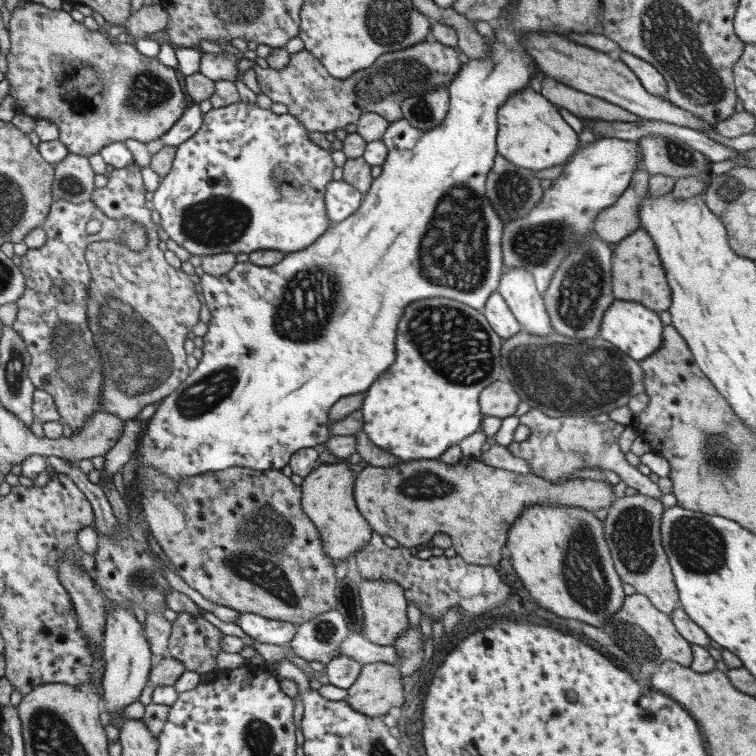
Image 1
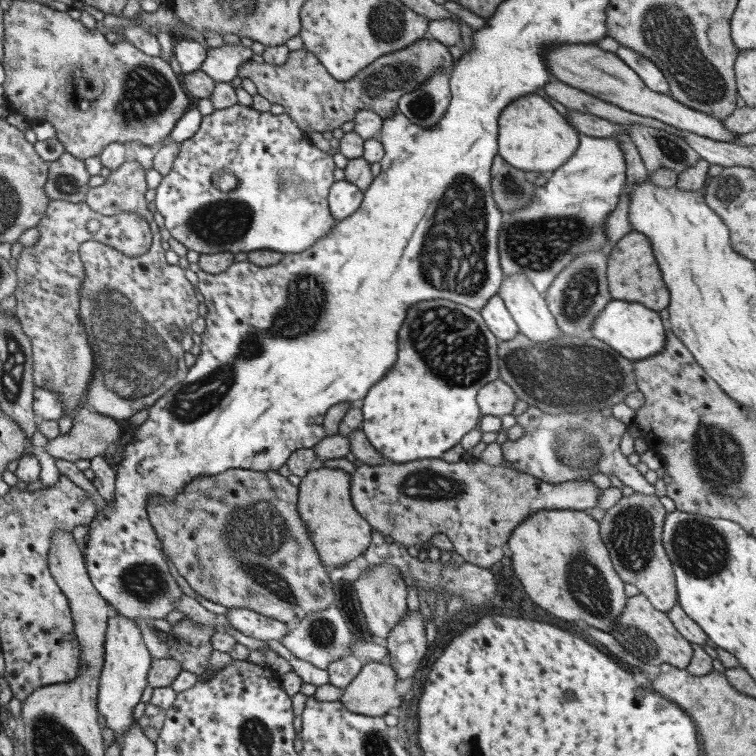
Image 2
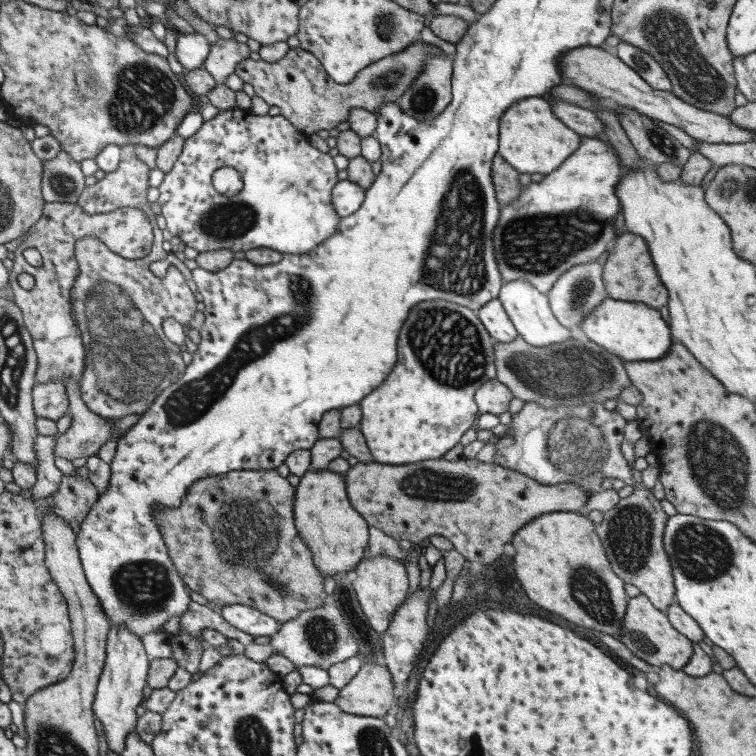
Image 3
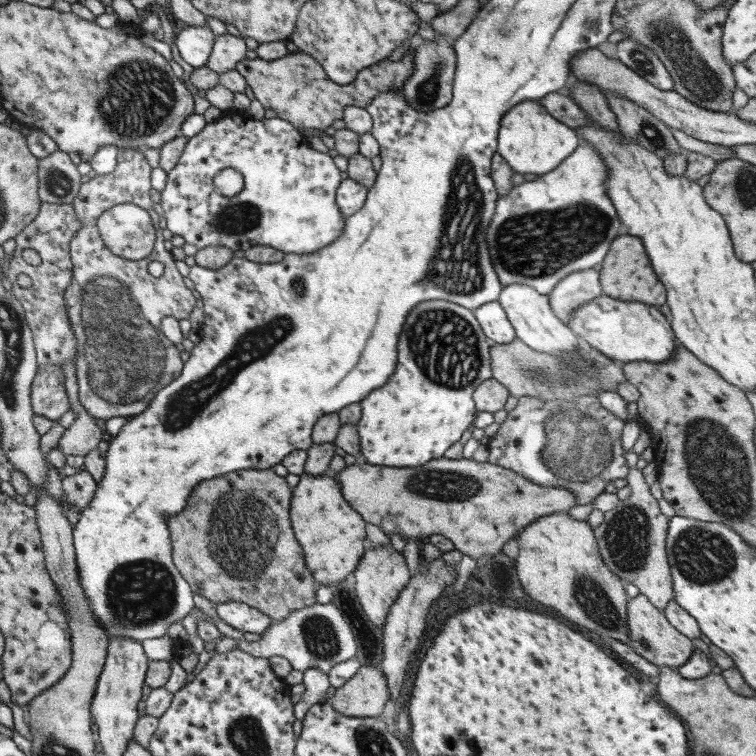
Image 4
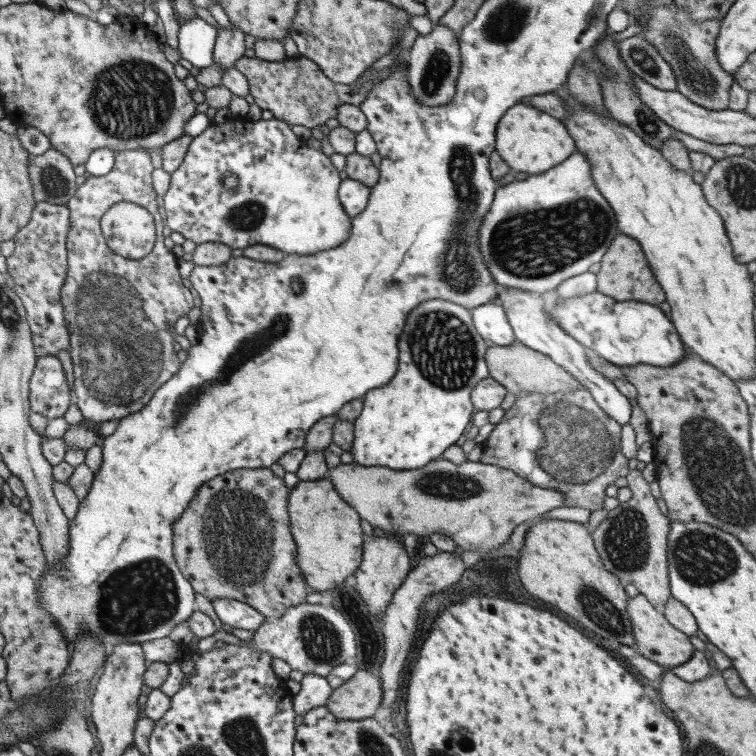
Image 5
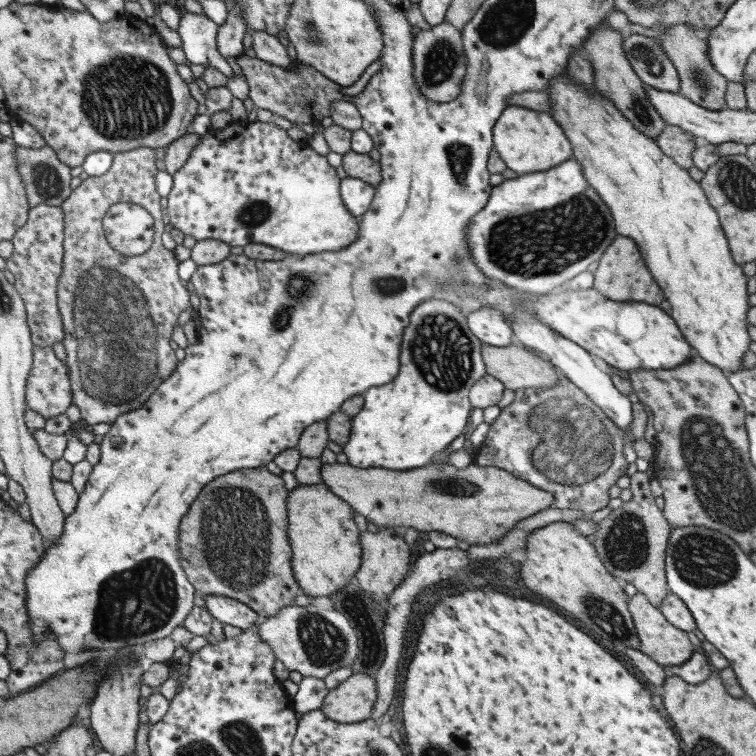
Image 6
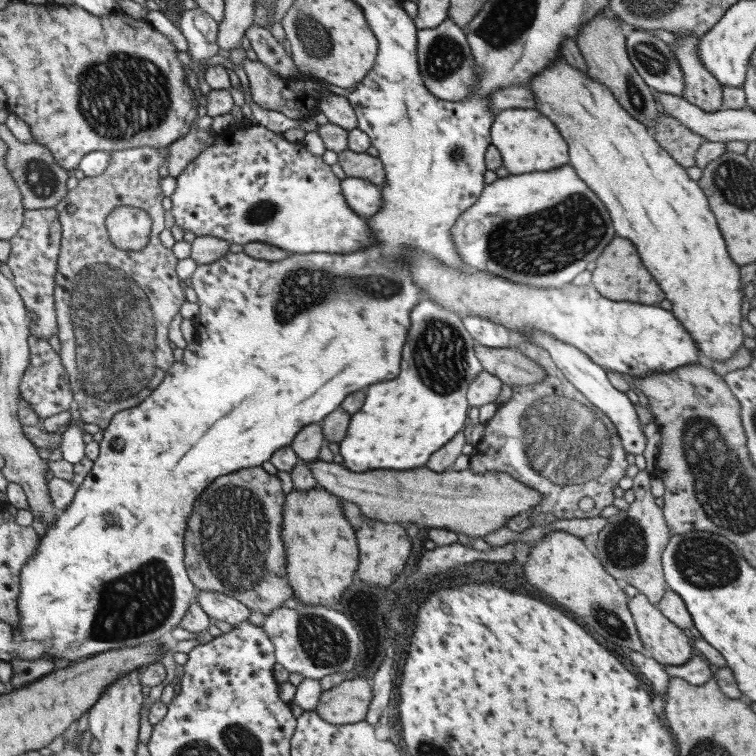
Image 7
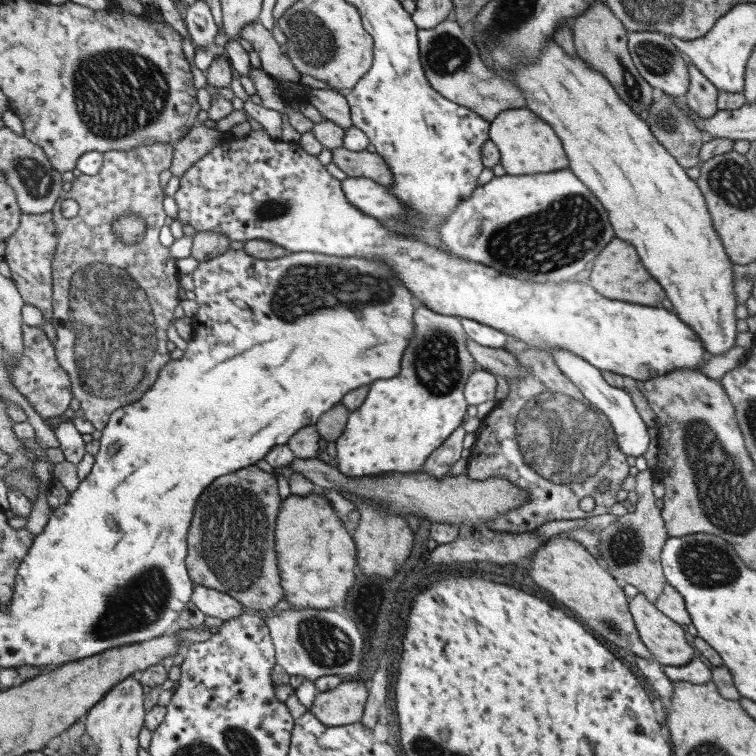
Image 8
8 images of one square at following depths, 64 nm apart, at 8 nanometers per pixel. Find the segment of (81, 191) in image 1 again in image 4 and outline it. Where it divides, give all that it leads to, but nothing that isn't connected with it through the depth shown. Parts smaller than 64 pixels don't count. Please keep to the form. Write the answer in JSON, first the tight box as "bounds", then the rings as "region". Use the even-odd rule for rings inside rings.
{"bounds":[38,149,82,204],"region":[[[59,149],[38,159],[38,198],[50,204],[71,204],[82,186],[77,165]]]}

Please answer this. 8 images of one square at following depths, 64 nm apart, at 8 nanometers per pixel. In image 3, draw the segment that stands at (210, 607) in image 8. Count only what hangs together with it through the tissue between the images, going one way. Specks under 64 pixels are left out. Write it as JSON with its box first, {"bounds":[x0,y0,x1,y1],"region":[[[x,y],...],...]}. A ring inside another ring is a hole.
{"bounds":[218,604,280,637],"region":[[[243,604],[221,606],[218,613],[232,627],[252,636],[271,637],[278,631],[280,626],[280,622],[271,618],[271,616]]]}

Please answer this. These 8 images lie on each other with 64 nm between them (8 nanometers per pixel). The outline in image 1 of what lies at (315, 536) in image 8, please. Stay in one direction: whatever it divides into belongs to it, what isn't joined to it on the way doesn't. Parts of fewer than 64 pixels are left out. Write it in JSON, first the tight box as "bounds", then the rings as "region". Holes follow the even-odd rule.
{"bounds":[301,459,373,563],"region":[[[338,459],[333,464],[319,463],[308,476],[303,477],[301,485],[302,511],[318,530],[326,557],[337,563],[350,560],[354,554],[363,550],[370,542],[373,532],[370,524],[360,515],[354,501],[356,474],[347,460]]]}

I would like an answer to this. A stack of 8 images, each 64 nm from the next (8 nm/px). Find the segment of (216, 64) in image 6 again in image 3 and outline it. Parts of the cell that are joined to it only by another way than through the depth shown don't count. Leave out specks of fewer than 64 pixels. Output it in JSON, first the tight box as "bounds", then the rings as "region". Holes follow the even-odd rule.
{"bounds":[176,31,211,71],"region":[[[194,31],[193,34],[177,35],[176,55],[184,69],[188,71],[201,68],[209,56],[211,45],[206,36]]]}

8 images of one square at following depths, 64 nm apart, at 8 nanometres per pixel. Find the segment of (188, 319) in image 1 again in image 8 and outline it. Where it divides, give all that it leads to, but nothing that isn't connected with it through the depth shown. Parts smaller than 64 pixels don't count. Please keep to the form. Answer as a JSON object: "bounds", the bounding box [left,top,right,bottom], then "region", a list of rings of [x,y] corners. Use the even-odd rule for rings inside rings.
{"bounds":[51,143,183,430],"region":[[[154,143],[150,145],[142,145],[136,148],[132,148],[128,151],[108,151],[103,154],[102,167],[100,171],[95,175],[80,174],[76,177],[72,187],[68,191],[63,193],[56,199],[56,204],[51,210],[52,220],[56,224],[58,244],[56,245],[56,253],[54,253],[54,259],[52,259],[52,282],[53,282],[53,317],[51,323],[54,325],[56,330],[56,343],[54,344],[56,358],[58,364],[68,373],[69,379],[71,380],[71,391],[73,397],[77,398],[80,403],[80,408],[85,413],[86,419],[90,421],[96,430],[102,430],[106,426],[106,423],[110,420],[110,415],[118,408],[126,406],[132,402],[136,402],[142,398],[144,393],[148,392],[150,387],[154,386],[158,375],[162,367],[170,361],[170,351],[167,348],[168,338],[166,336],[166,329],[174,321],[174,310],[176,305],[180,304],[183,298],[183,291],[180,284],[180,276],[178,267],[176,266],[177,258],[174,258],[170,254],[168,247],[163,246],[159,239],[158,234],[160,228],[166,224],[166,212],[162,207],[162,200],[164,200],[165,193],[160,186],[159,176],[170,168],[172,164],[173,153],[175,143]],[[64,200],[76,200],[79,204],[79,211],[76,216],[72,218],[64,218],[61,214],[61,204]],[[120,216],[142,216],[142,220],[146,222],[146,229],[144,229],[144,237],[142,241],[136,241],[136,243],[124,243],[112,228],[112,224],[118,220]]]}

